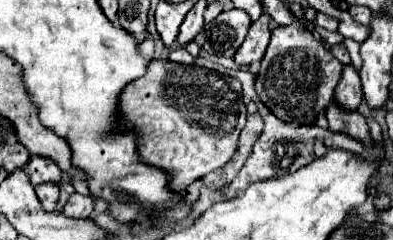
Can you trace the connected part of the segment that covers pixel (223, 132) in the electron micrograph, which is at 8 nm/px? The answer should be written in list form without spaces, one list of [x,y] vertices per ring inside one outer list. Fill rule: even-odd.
[[[153,58],[147,64],[147,72],[123,88],[123,92],[119,94],[117,112],[119,112],[119,124],[127,130],[137,132],[139,160],[167,172],[169,188],[173,192],[183,192],[195,180],[201,180],[205,174],[225,166],[227,160],[235,154],[237,138],[247,118],[247,108],[243,104],[243,92],[239,80],[195,64],[183,66],[159,58]]]

